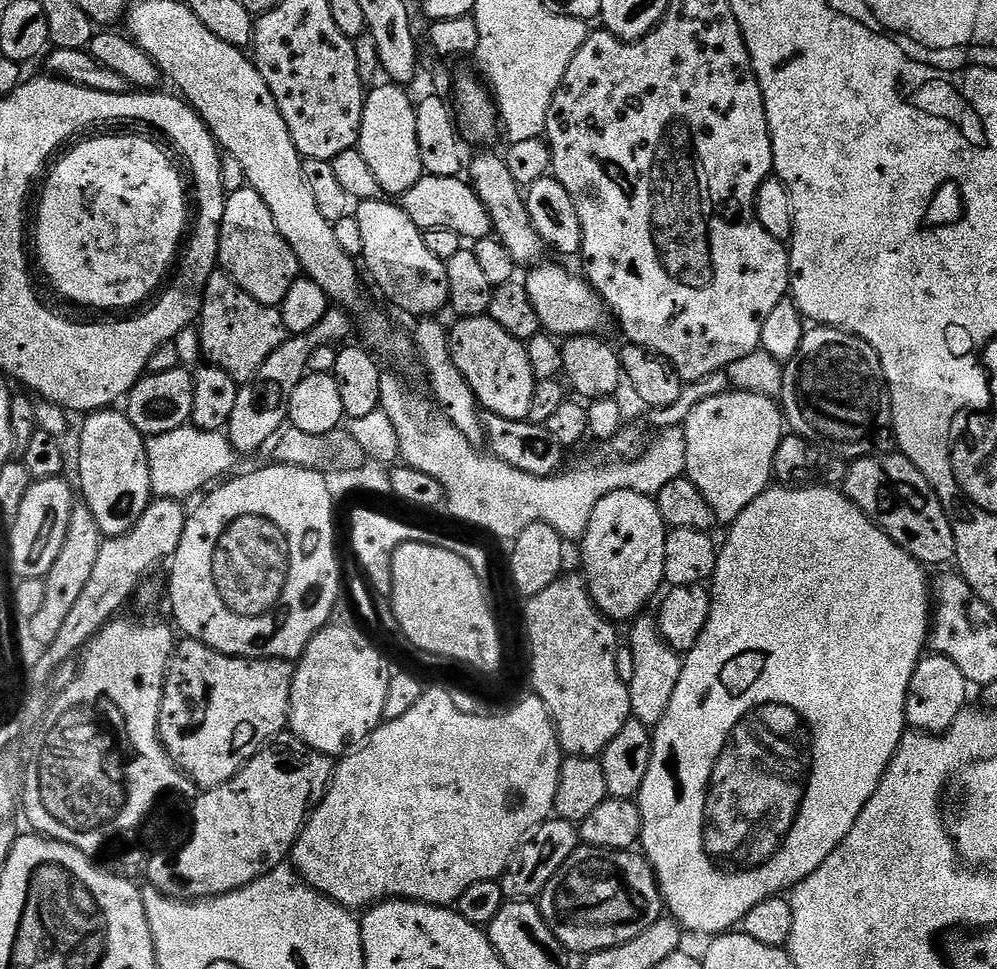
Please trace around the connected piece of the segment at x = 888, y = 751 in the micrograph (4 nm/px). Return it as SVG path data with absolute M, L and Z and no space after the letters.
M796 486L768 487L763 494L754 498L754 502L750 502L750 506L746 506L746 510L742 510L742 514L738 514L738 518L727 529L728 537L725 538L724 544L722 540L719 545L716 553L716 569L710 581L712 594L710 618L706 618L706 626L702 630L696 645L683 657L684 669L678 678L678 686L674 690L674 698L670 698L670 706L662 717L662 722L658 722L652 732L650 770L646 770L646 782L642 782L642 790L638 797L640 813L642 814L640 844L642 845L643 855L647 856L648 861L652 863L652 869L656 872L656 879L660 881L660 892L664 896L667 911L672 919L678 921L681 928L689 933L712 932L711 934L723 934L735 929L737 925L744 921L746 914L750 914L750 910L754 910L754 906L758 906L758 902L762 902L771 896L781 895L785 890L795 888L807 876L814 874L814 870L818 870L818 866L822 866L822 862L826 862L826 858L830 858L830 854L834 854L834 850L844 841L846 834L850 834L854 822L858 822L858 814L862 814L862 806L866 806L866 802L870 802L874 790L878 790L878 782L882 782L882 774L886 774L890 762L898 750L900 740L906 731L904 711L906 710L906 694L910 686L910 678L914 678L914 670L919 666L922 657L925 655L926 645L928 644L928 633L932 626L932 613L934 611L934 592L930 587L930 576L928 580L929 569L921 564L920 561L915 560L902 546L898 546L898 542L894 542L894 538L890 538L890 534L882 531L850 497L844 495L839 487L792 487Z

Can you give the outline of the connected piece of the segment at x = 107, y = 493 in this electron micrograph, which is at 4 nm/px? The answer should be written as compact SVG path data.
M101 410L98 412L91 413L87 417L88 420L80 428L80 488L78 484L78 492L82 495L83 503L88 505L90 514L94 514L94 522L98 522L98 530L100 531L101 537L107 538L111 536L124 535L127 531L131 530L136 522L142 518L143 512L148 508L148 505L153 502L154 497L152 495L152 467L148 461L148 445L146 438L136 427L130 422L130 418L123 411L120 410Z

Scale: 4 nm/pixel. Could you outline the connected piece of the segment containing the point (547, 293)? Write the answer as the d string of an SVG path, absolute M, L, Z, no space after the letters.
M542 262L535 265L524 280L530 302L538 313L541 327L552 336L567 338L570 336L595 335L602 332L607 320L610 320L608 307L597 294L596 289L581 275L570 274L566 269Z

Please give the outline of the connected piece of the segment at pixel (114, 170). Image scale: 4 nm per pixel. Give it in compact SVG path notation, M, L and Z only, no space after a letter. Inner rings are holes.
M96 136L93 140L84 140L77 148L72 148L56 165L52 168L52 173L48 176L48 189L40 196L40 264L44 268L48 268L48 280L52 284L56 284L56 288L60 292L64 292L64 296L68 300L80 300L80 304L84 308L132 308L135 304L140 304L156 287L160 284L160 279L168 272L168 267L172 264L172 259L176 256L176 251L180 248L180 239L184 236L184 223L188 220L188 200L184 197L184 180L180 177L178 169L172 165L172 160L155 144L152 140L147 140L144 136Z

